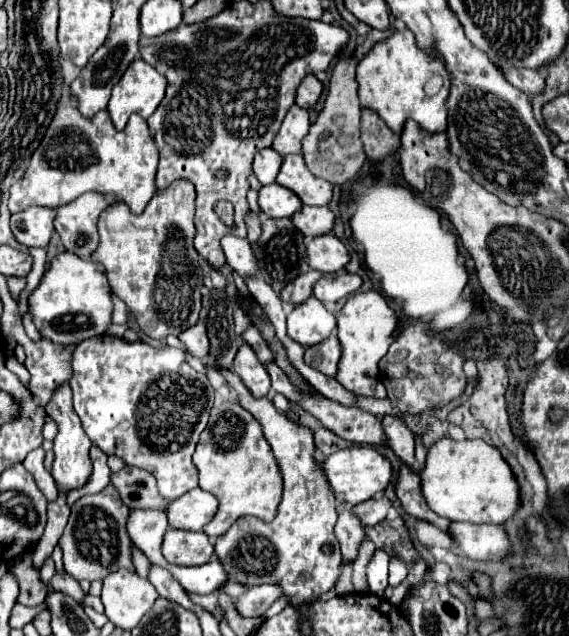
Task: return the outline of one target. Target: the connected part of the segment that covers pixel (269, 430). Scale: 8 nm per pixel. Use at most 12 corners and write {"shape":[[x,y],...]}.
{"shape":[[223,376],[283,474],[269,524],[217,538],[239,584],[279,584],[293,608],[341,574],[335,496],[313,434]]}

